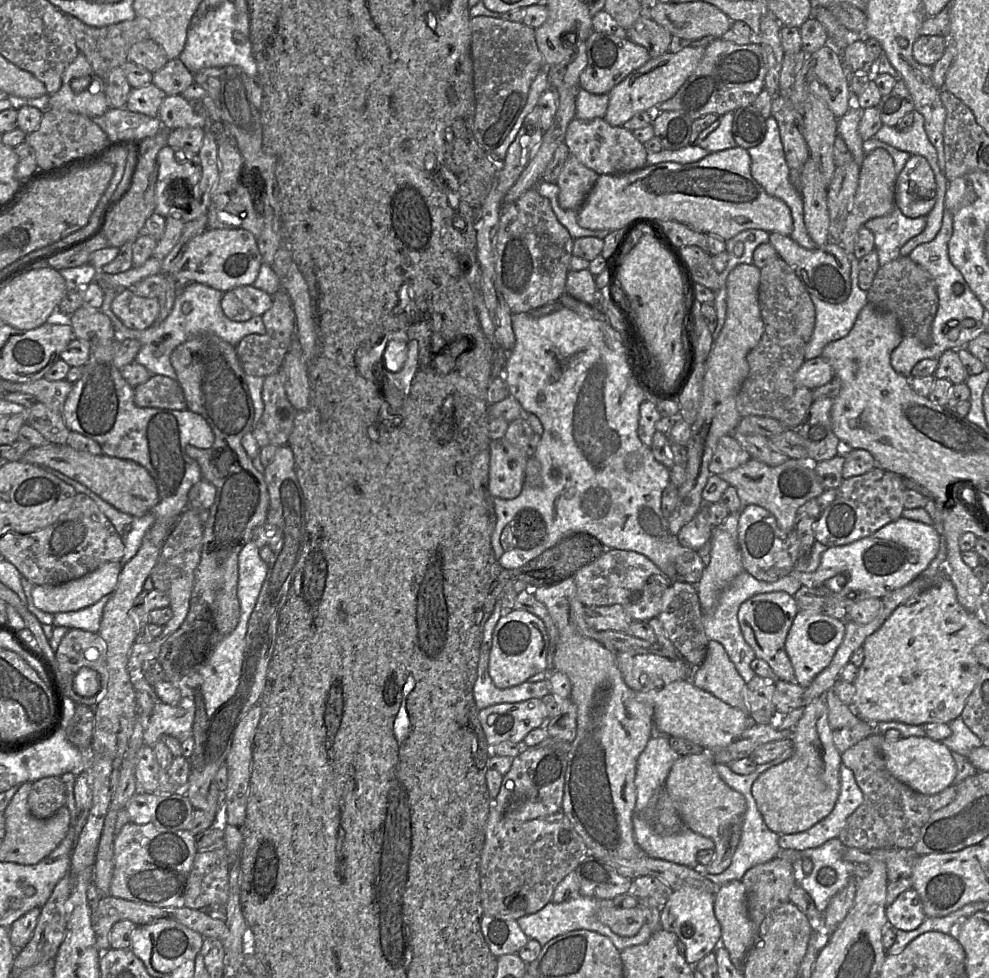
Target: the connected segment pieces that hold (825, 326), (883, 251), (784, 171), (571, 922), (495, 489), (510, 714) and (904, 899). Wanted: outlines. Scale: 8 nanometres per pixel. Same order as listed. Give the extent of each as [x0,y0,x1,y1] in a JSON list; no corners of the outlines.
[[805,256,868,361],[863,206,926,267],[747,117,816,250],[517,895,652,952],[488,437,528,500],[478,698,549,745],[886,887,926,930]]

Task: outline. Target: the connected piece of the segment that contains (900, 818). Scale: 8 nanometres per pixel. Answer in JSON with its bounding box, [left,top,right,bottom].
[839,735,957,848]

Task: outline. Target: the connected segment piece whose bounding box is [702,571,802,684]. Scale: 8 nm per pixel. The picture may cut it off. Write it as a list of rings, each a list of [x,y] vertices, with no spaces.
[[[743,571],[721,592],[713,611],[703,613],[702,623],[705,635],[708,640],[717,641],[724,647],[729,659],[734,664],[745,684],[750,682],[752,678],[755,677],[755,673],[751,669],[750,663],[756,658],[756,656],[752,648],[745,641],[739,626],[738,610],[741,604],[758,594],[770,592],[786,592],[789,595],[794,596],[801,586],[801,583],[790,575],[773,582],[764,582],[757,580],[749,573]]]

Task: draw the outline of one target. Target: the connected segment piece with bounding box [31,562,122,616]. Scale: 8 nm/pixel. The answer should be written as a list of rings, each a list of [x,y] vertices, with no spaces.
[[[108,562],[95,571],[72,581],[55,586],[34,586],[34,606],[55,615],[85,609],[111,594],[118,582],[122,565]]]

